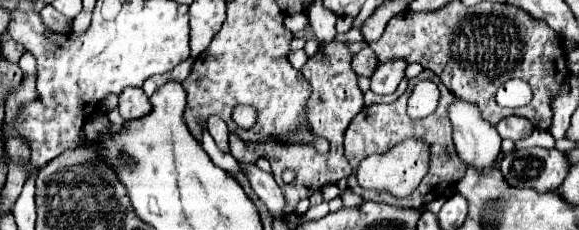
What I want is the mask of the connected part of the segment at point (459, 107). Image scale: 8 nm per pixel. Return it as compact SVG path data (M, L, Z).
M459 98L449 104L447 112L459 158L479 170L493 166L501 150L501 136L493 124L481 118L479 106Z

